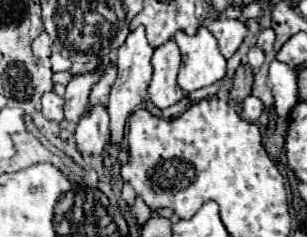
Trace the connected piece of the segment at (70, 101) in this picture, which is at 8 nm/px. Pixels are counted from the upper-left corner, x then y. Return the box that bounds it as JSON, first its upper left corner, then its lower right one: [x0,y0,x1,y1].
[63,72,99,126]

